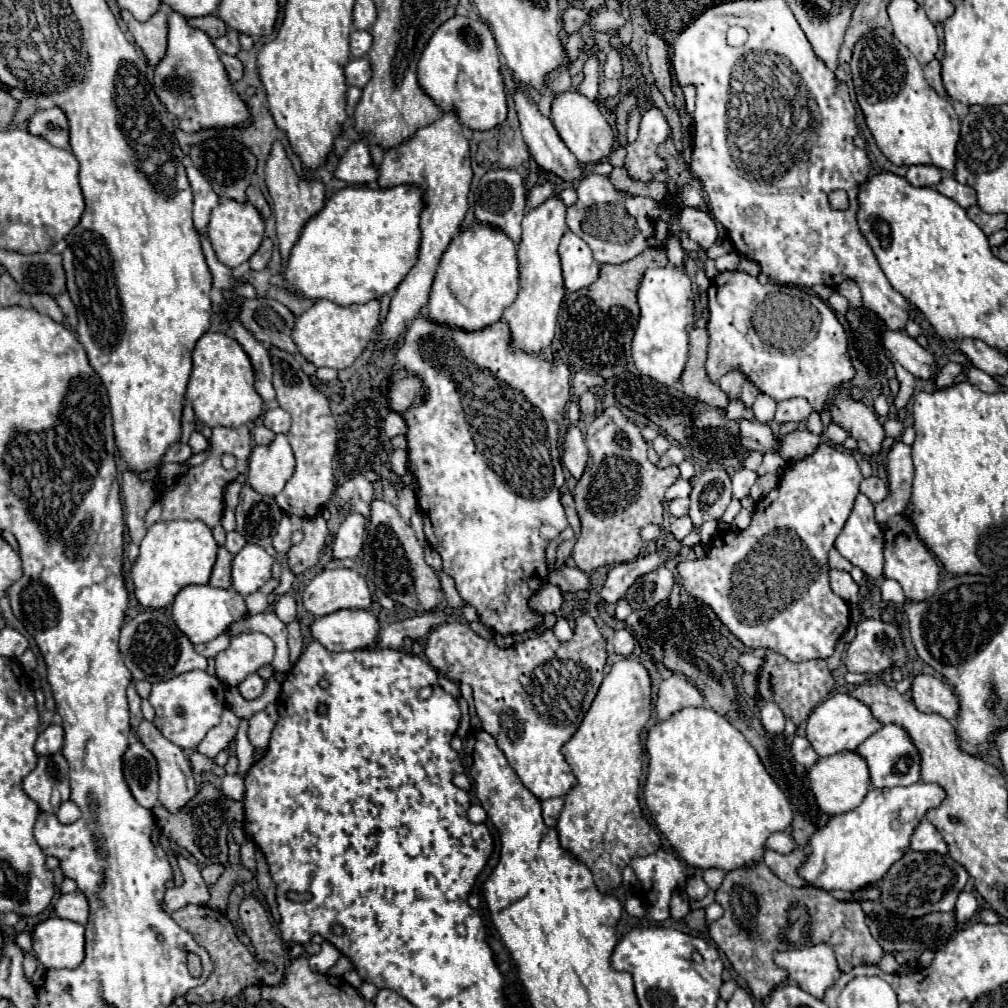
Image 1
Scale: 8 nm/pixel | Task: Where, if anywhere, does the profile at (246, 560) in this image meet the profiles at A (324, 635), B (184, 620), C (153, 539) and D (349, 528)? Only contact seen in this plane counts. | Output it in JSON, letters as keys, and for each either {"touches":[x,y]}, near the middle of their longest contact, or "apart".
{"A":"apart","B":{"touches":[237,592]},"C":"apart","D":"apart"}

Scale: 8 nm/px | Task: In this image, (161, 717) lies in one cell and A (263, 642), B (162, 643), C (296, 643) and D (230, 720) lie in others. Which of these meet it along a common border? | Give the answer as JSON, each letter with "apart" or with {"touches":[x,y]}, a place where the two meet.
{"A":{"touches":[220,680]},"B":{"touches":[178,675]},"C":"apart","D":{"touches":[210,728]}}

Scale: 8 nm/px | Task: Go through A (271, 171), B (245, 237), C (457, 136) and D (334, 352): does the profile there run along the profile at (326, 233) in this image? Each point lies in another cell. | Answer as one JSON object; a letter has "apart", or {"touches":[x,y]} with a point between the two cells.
{"A":{"touches":[302,228]},"B":"apart","C":{"touches":[418,224]},"D":{"touches":[347,305]}}

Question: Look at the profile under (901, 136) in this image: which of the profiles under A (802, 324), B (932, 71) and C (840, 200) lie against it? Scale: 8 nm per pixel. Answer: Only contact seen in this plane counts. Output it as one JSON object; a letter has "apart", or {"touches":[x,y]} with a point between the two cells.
{"A":"apart","B":{"touches":[930,84]},"C":"apart"}

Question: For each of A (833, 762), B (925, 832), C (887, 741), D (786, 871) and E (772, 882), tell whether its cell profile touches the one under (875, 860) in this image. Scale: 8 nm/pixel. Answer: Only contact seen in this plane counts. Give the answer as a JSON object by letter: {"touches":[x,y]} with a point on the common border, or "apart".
{"A":{"touches":[853,807]},"B":{"touches":[912,832]},"C":{"touches":[896,786]},"D":{"touches":[798,868]},"E":{"touches":[819,888]}}

